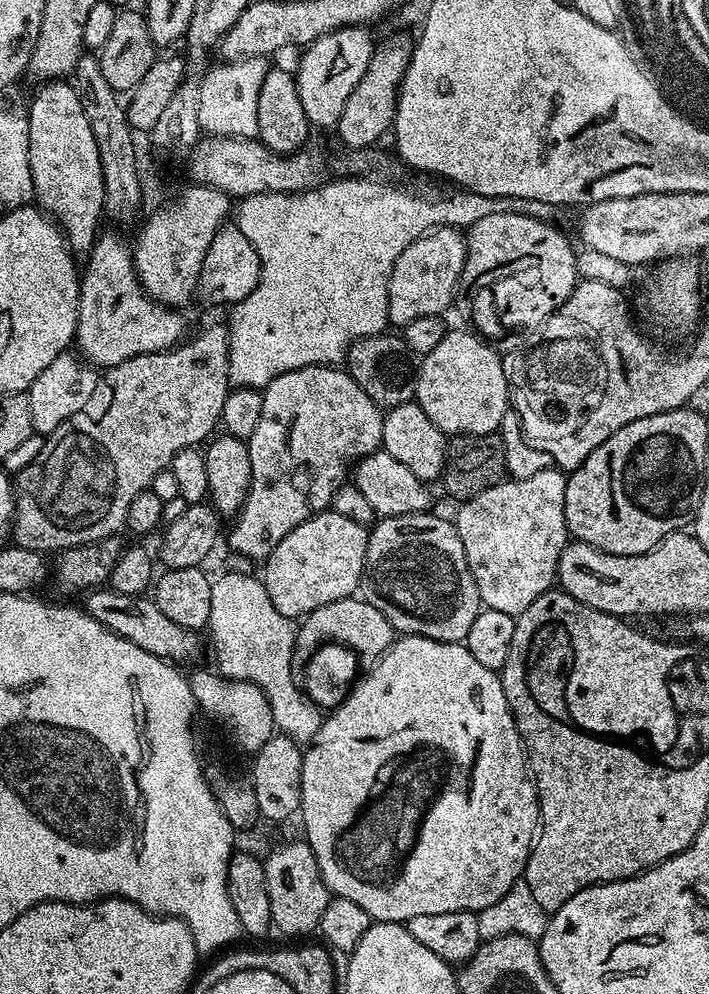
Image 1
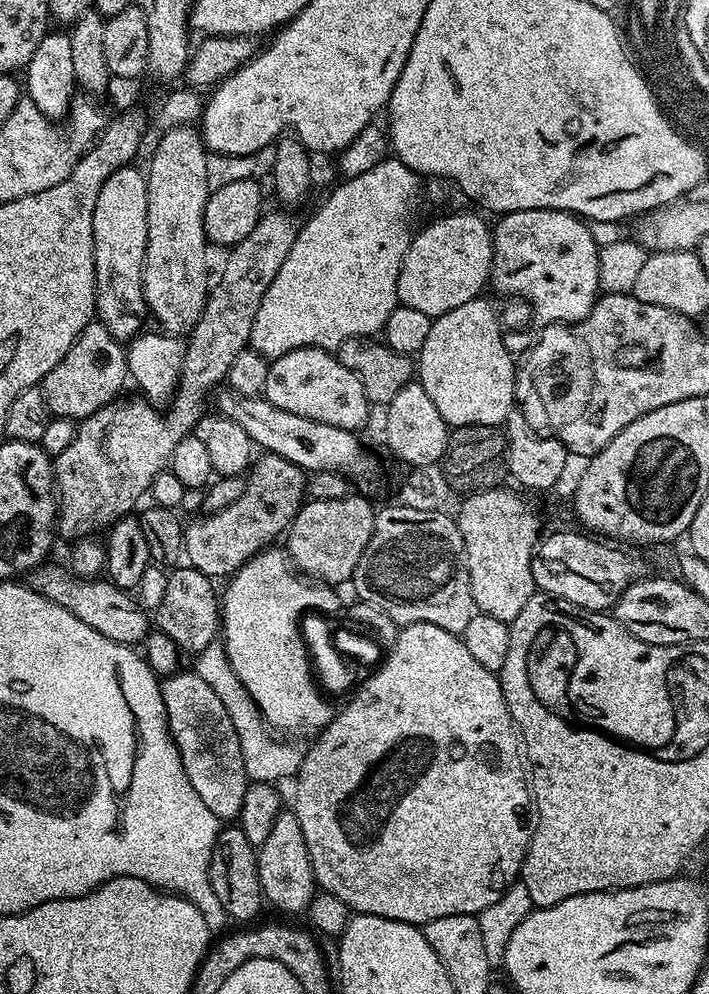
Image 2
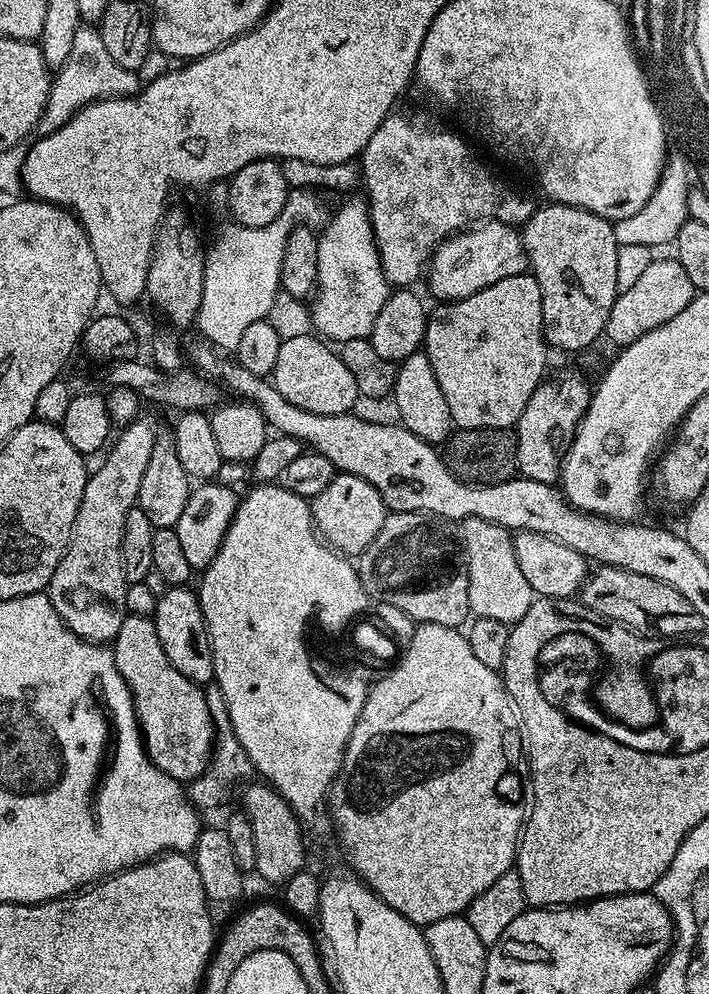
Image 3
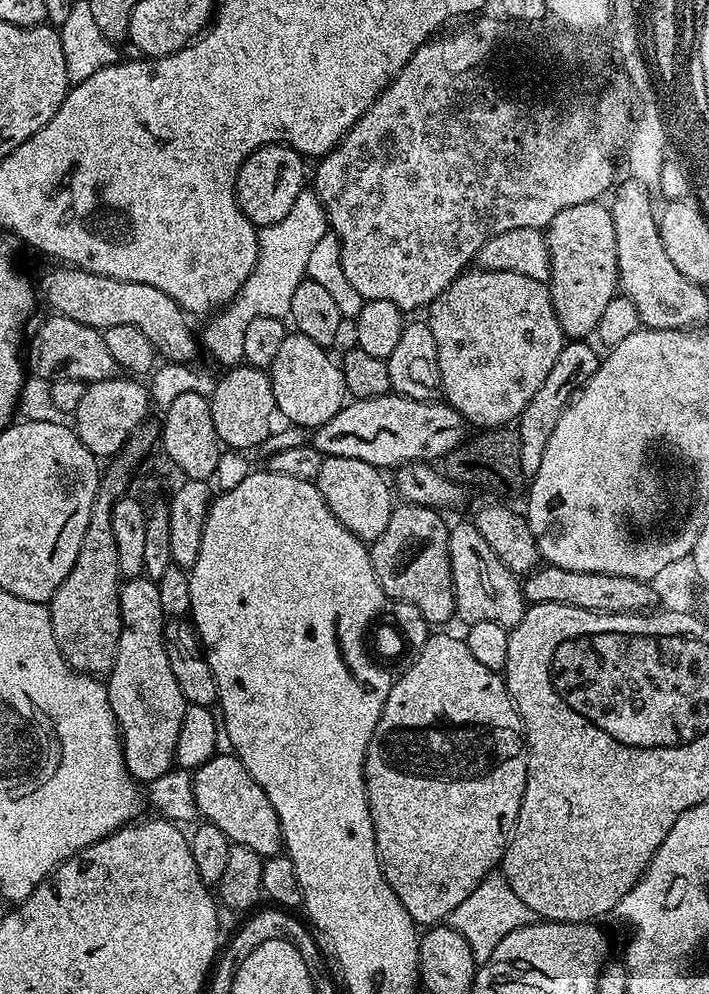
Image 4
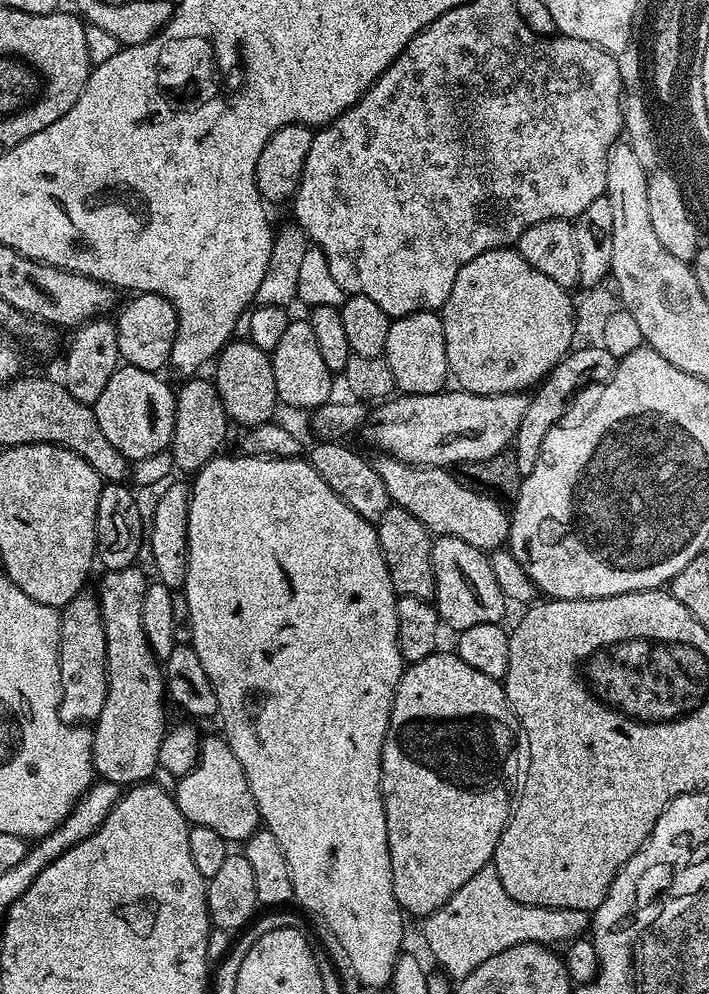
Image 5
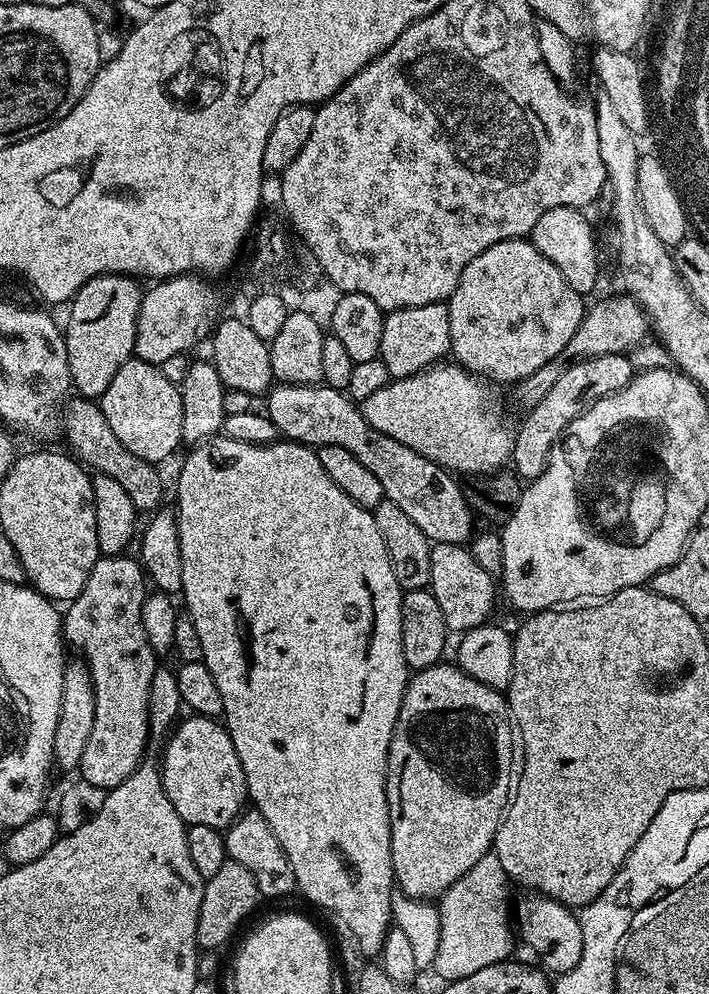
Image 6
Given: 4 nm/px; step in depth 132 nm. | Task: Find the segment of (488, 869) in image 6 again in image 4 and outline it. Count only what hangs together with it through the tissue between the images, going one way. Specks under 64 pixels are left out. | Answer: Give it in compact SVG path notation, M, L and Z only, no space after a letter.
M493 870L486 878L482 878L482 882L478 882L478 886L474 886L474 890L470 890L470 894L466 894L459 906L454 906L447 923L458 930L458 934L462 934L474 958L483 962L490 958L490 954L494 954L498 942L502 942L506 934L514 934L514 930L537 923L537 920L538 917L530 910L530 906L526 906L526 902L522 902L522 898L510 890L510 882L506 882L503 871Z

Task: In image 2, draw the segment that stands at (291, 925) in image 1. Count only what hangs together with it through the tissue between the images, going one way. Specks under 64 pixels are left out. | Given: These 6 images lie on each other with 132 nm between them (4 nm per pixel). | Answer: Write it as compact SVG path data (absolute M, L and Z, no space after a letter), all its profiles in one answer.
M281 811L274 822L274 830L270 830L270 838L266 838L266 842L259 845L256 865L260 888L264 891L265 901L269 905L273 904L284 912L303 913L307 909L318 885L312 877L310 854L300 833L300 823L295 811Z

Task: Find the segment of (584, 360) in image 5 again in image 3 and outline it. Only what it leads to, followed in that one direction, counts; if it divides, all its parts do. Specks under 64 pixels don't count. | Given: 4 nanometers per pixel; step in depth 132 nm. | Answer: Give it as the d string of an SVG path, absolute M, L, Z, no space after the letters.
M564 372L561 376L545 378L541 380L540 385L530 394L530 402L526 402L526 410L518 418L514 426L514 435L516 437L516 466L519 475L526 480L534 482L546 482L547 484L556 484L560 479L560 470L564 467L564 456L568 453L569 446L572 445L572 439L576 436L578 426L588 409L588 403L592 401L594 388L580 372Z

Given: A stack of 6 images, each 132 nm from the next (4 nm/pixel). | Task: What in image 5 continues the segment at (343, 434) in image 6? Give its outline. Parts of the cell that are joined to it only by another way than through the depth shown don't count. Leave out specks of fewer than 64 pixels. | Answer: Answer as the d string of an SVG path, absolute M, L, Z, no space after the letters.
M381 455L379 459L375 461L375 466L378 478L382 478L386 485L389 501L395 507L414 514L414 518L418 518L418 522L422 522L422 526L426 526L433 537L462 538L462 542L470 542L470 546L479 548L485 554L507 545L510 516L501 501L466 487L463 480L453 473L451 476L448 468L413 466L393 456Z

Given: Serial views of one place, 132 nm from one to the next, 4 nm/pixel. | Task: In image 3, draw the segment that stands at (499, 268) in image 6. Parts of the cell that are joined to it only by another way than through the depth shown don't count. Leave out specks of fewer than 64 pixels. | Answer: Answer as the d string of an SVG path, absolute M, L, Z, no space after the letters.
M531 274L502 278L470 298L431 309L422 351L434 366L453 425L461 428L506 428L518 422L530 394L545 379L549 345L544 339L542 290Z

